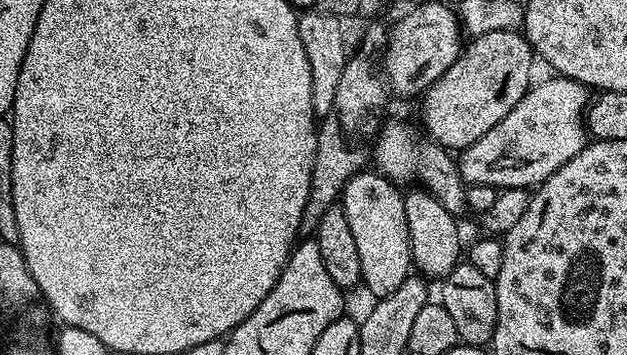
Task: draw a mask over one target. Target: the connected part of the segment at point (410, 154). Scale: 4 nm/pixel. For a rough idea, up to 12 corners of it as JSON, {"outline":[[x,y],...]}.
{"outline":[[388,121],[371,160],[389,181],[417,177],[454,215],[466,182],[453,154]]}

